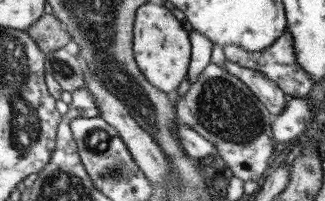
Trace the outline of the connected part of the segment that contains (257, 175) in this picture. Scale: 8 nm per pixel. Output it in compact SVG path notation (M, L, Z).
M210 63L199 80L190 84L184 95L176 97L176 109L180 122L187 123L219 150L235 177L245 184L247 181L257 183L263 179L275 147L275 117L244 81L227 71L223 65Z

